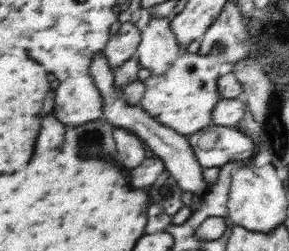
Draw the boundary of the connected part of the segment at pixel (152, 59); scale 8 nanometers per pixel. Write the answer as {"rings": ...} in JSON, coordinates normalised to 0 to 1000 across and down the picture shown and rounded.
{"rings":[[[588,68],[526,72],[488,100],[488,167],[464,227],[526,307],[561,299],[602,247],[626,203],[602,155],[602,127],[588,120]]]}

